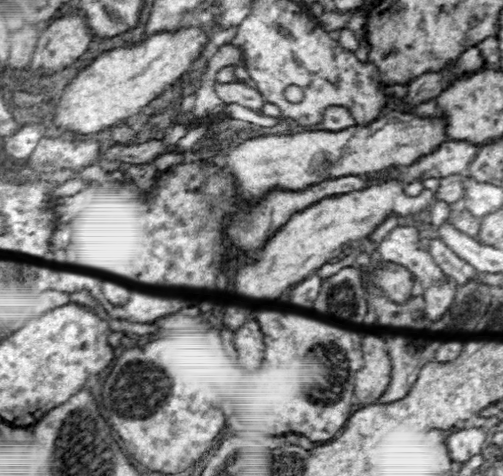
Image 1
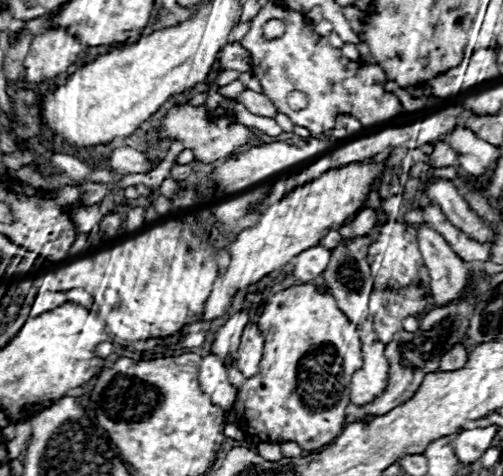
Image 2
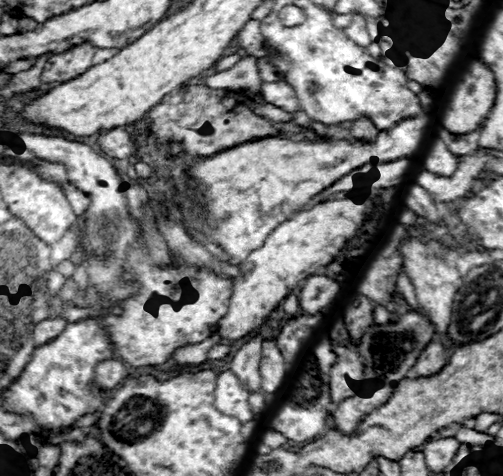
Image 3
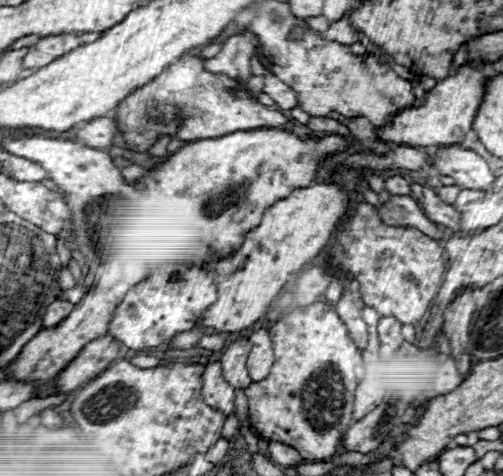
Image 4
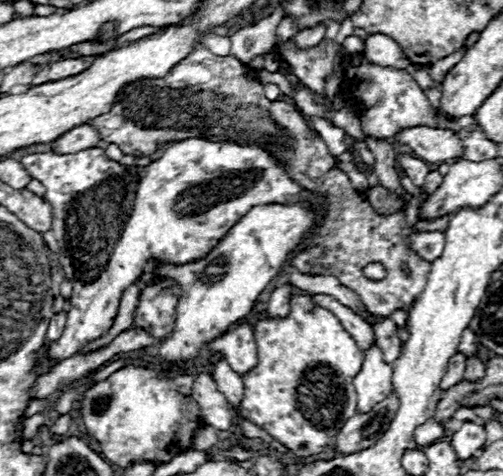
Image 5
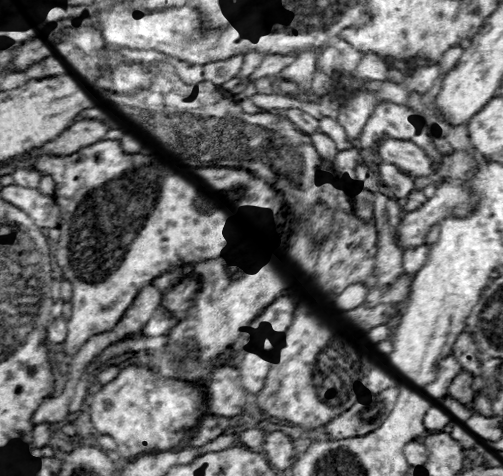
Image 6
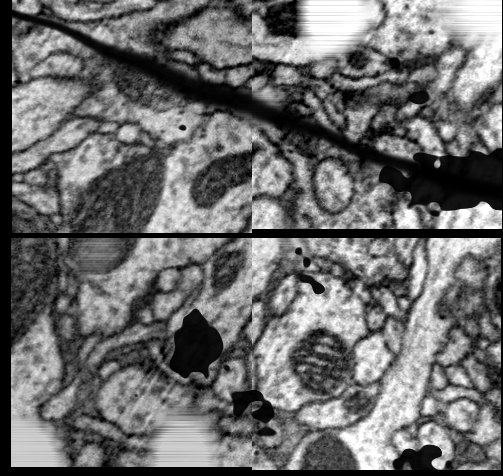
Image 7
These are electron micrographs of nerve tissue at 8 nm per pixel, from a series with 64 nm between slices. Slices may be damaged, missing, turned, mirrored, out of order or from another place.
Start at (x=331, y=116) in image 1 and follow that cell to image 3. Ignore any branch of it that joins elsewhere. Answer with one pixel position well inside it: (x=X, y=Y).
(x=364, y=129)

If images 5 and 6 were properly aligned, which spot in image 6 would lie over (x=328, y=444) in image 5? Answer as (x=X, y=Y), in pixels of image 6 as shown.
(x=334, y=423)

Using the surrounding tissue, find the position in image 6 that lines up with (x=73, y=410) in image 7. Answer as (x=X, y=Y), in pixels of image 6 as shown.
(x=68, y=419)

